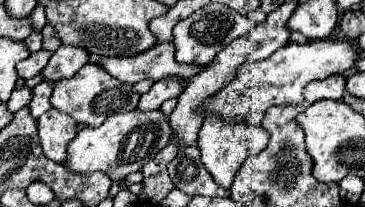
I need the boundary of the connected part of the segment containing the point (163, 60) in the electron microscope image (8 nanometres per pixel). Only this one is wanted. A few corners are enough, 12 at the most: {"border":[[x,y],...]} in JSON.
{"border":[[157,42],[137,56],[101,58],[105,72],[125,84],[167,76],[191,78],[199,66],[175,62],[175,46]]}

